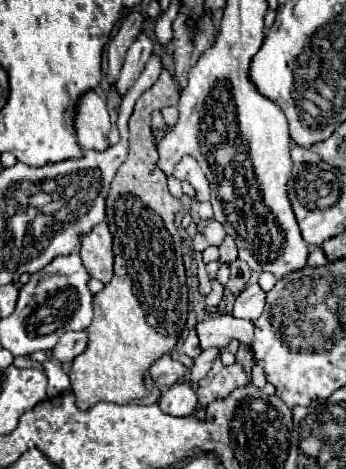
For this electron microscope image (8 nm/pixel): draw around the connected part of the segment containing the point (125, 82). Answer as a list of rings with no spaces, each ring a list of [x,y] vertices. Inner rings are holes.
[[[140,34],[136,38],[136,42],[128,48],[122,72],[120,72],[118,82],[116,82],[116,92],[120,96],[124,96],[134,86],[134,82],[142,74],[148,58],[152,56],[152,52],[154,52],[154,44],[152,44],[152,40],[146,34]]]

